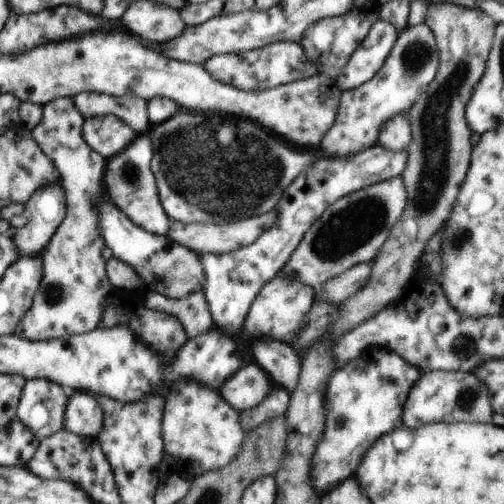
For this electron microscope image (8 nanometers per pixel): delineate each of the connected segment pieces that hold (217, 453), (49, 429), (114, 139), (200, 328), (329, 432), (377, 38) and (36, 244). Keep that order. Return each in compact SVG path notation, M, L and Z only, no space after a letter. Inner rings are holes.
M192 379L188 384L170 388L166 400L163 426L166 449L193 477L226 466L242 450L248 434L242 424L242 414L226 404L215 388L198 386L198 381Z
M27 379L17 419L41 441L66 428L69 392L56 381Z
M114 115L86 119L83 136L103 157L116 156L134 142L138 134L127 122Z
M203 291L193 292L181 299L173 299L159 292L144 292L148 294L146 308L162 310L178 317L187 331L188 339L206 334L213 327L214 321Z
M370 348L336 369L326 385L325 408L327 417L325 429L314 454L312 484L318 492L330 490L354 474L364 458L366 450L382 436L402 426L402 408L408 392L422 372L406 364L396 352L384 348Z
M379 18L343 68L336 80L338 88L347 91L359 87L376 76L390 54L398 35L399 30L395 25Z
M60 180L54 185L42 187L36 191L31 199L25 204L22 214L14 217L10 221L10 236L15 242L15 248L19 249L20 257L38 257L44 252L47 244L58 233L58 228L62 226L63 220L67 216L66 192L62 188Z

